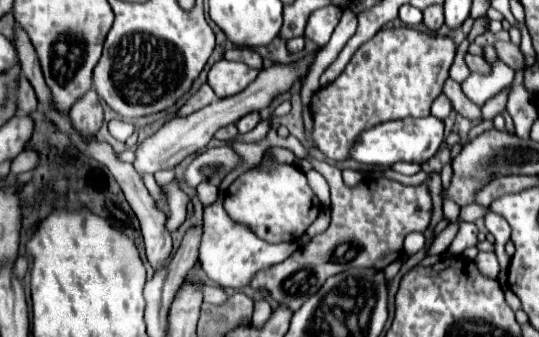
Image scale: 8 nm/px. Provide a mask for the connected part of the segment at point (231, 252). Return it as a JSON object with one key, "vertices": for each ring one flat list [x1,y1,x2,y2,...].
{"vertices":[[220,198,214,204,204,208,204,236,200,244,200,262,202,262,206,276,222,288,250,286,250,280,254,278,258,270,286,260,296,250,296,246,298,244,294,242,268,244,260,240,250,228,244,228,242,224,236,224,230,220]]}

